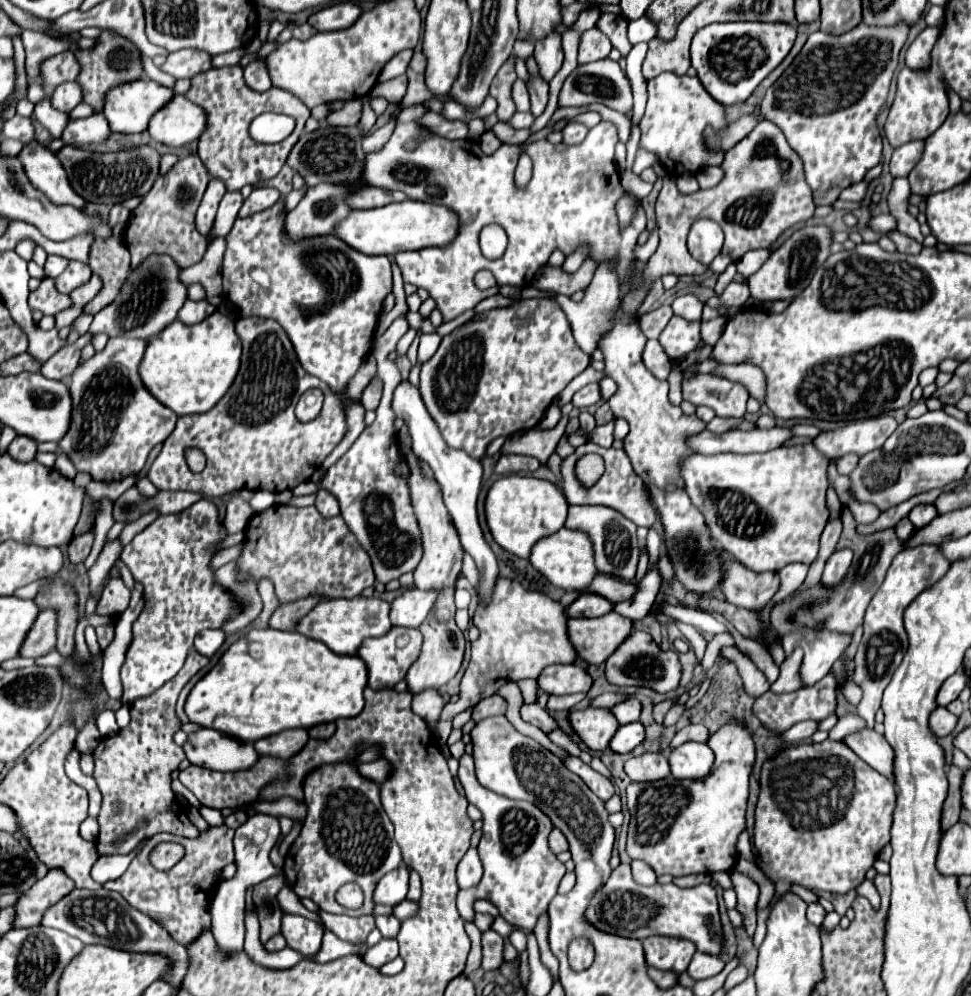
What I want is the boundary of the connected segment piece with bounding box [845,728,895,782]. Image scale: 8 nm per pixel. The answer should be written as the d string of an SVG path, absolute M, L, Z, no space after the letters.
M861 730L857 734L851 734L845 738L849 748L861 758L865 760L871 768L875 768L879 774L883 774L885 778L889 778L891 782L895 780L893 774L893 762L895 762L895 752L891 748L891 744L877 734L875 730Z

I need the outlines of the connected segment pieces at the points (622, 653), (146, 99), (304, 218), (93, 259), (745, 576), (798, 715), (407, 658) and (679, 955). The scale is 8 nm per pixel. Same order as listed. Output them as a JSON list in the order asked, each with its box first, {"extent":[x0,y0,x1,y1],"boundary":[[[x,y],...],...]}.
[{"extent":[605,630,681,694],"boundary":[[[633,630],[631,636],[627,638],[625,644],[621,644],[619,650],[615,650],[607,662],[605,662],[605,674],[607,680],[615,686],[645,686],[651,688],[659,694],[667,694],[671,690],[679,688],[679,680],[681,680],[681,662],[679,662],[679,654],[675,650],[661,650],[657,644],[653,646],[653,638],[643,632],[643,630]]]},{"extent":[103,80,173,134],"boundary":[[[133,80],[127,84],[119,84],[113,86],[107,94],[105,94],[105,102],[103,102],[103,116],[109,122],[109,128],[113,132],[121,132],[121,134],[135,134],[135,132],[143,132],[147,130],[147,122],[149,118],[155,114],[155,110],[159,110],[165,102],[169,102],[169,98],[173,96],[173,90],[153,82],[153,80]]]},{"extent":[285,184,349,242],"boundary":[[[321,184],[315,186],[307,192],[307,196],[297,204],[295,210],[287,212],[285,216],[285,234],[289,236],[289,240],[299,242],[299,240],[307,240],[313,236],[321,236],[321,234],[331,234],[331,228],[345,218],[345,214],[349,212],[349,206],[345,202],[347,198],[347,188],[345,186],[329,186],[329,184]]]},{"extent":[85,236,129,314],"boundary":[[[109,236],[101,242],[97,240],[91,246],[89,266],[103,278],[103,290],[97,298],[93,298],[93,302],[89,302],[89,308],[85,308],[85,312],[95,314],[119,296],[121,286],[129,274],[129,250],[125,250],[125,246],[115,236]]]},{"extent":[721,550,779,608],"boundary":[[[725,550],[721,552],[721,558],[725,562],[721,592],[731,604],[741,608],[763,608],[779,590],[777,572],[751,572]]]},{"extent":[753,674,835,732],"boundary":[[[827,674],[821,682],[801,688],[797,692],[791,694],[763,694],[757,698],[755,706],[753,706],[753,714],[771,730],[777,732],[785,732],[789,730],[793,724],[803,722],[803,720],[825,720],[829,714],[835,712],[835,678],[831,674]]]},{"extent":[357,628,421,690],"boundary":[[[391,628],[385,636],[365,638],[357,650],[357,656],[367,664],[367,678],[373,690],[381,690],[385,686],[395,686],[401,682],[409,670],[409,666],[417,660],[421,650],[421,632],[415,628]]]},{"extent":[643,936,697,974],"boundary":[[[667,936],[645,938],[643,948],[649,966],[659,970],[671,970],[675,974],[685,972],[693,954],[697,952],[693,942],[683,938],[667,938]]]}]

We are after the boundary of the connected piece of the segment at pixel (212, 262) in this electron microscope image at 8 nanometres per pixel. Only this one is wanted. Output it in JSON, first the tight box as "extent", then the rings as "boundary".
{"extent":[181,236,225,306],"boundary":[[[219,236],[207,248],[205,258],[197,266],[191,266],[189,270],[181,270],[181,282],[185,282],[185,286],[189,286],[193,282],[203,284],[203,288],[207,290],[207,300],[213,306],[223,304],[223,298],[221,298],[221,264],[223,264],[223,254],[225,254],[225,238]]]}

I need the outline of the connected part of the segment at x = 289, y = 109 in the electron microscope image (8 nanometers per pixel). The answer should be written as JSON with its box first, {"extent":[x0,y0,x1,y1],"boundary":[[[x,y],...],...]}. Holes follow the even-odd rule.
{"extent":[187,66,309,190],"boundary":[[[223,66],[213,68],[205,74],[197,74],[193,78],[193,88],[187,92],[187,98],[201,106],[207,114],[205,132],[199,136],[199,156],[205,162],[211,176],[217,176],[225,182],[227,190],[241,190],[245,184],[257,184],[259,180],[269,180],[277,176],[291,146],[303,132],[303,124],[309,118],[309,108],[293,94],[285,90],[271,88],[265,94],[257,94],[245,88],[243,68],[241,66]],[[265,112],[287,114],[295,118],[295,130],[277,144],[261,144],[249,136],[249,124],[253,118]]]}

